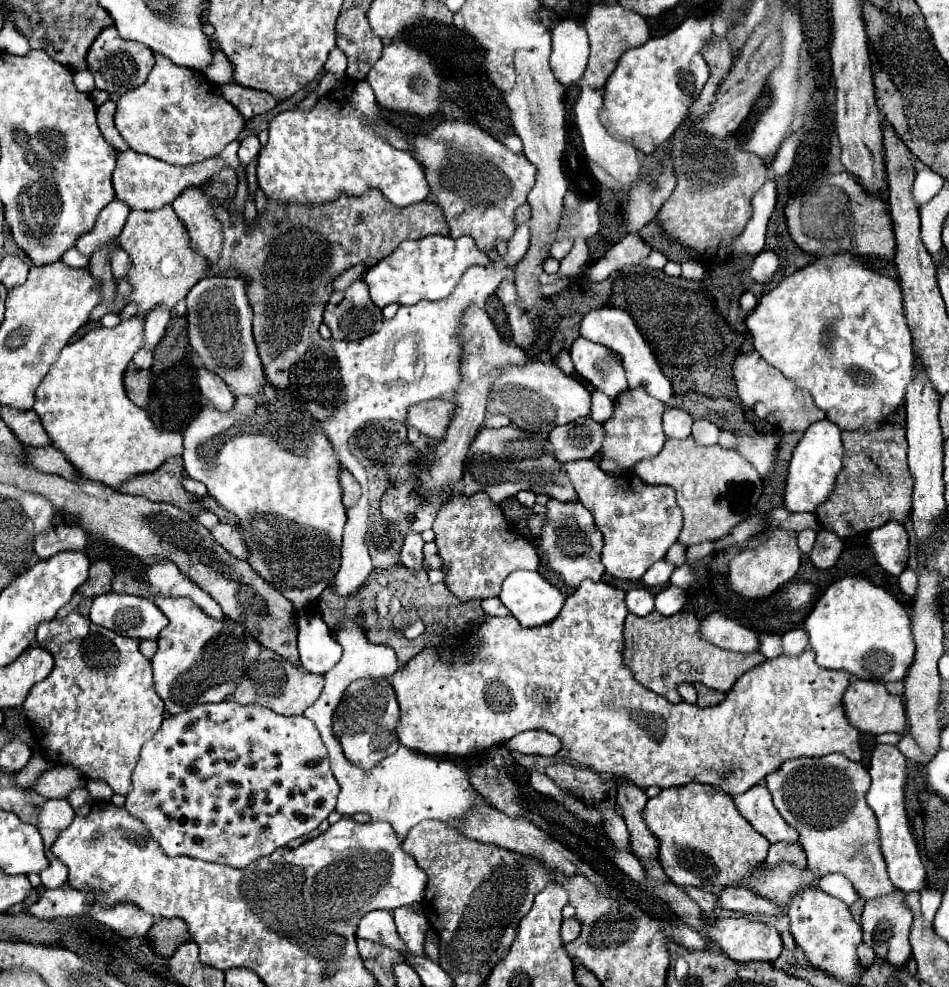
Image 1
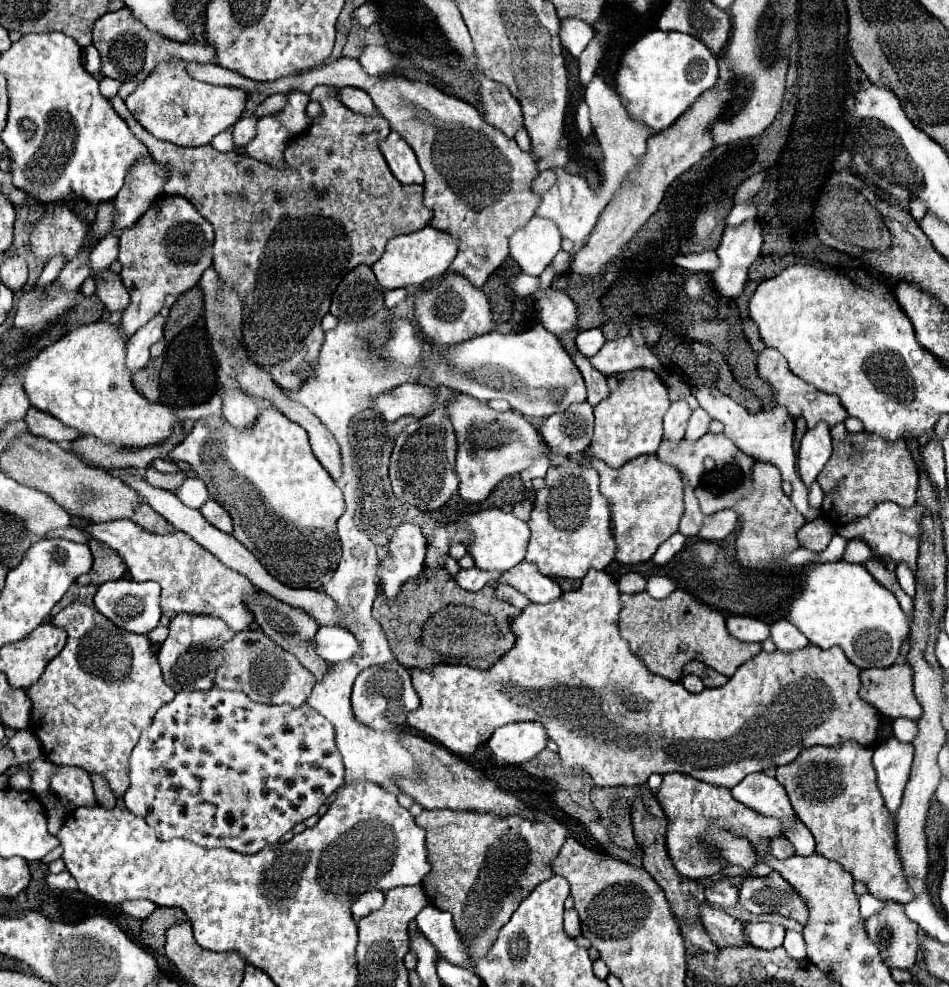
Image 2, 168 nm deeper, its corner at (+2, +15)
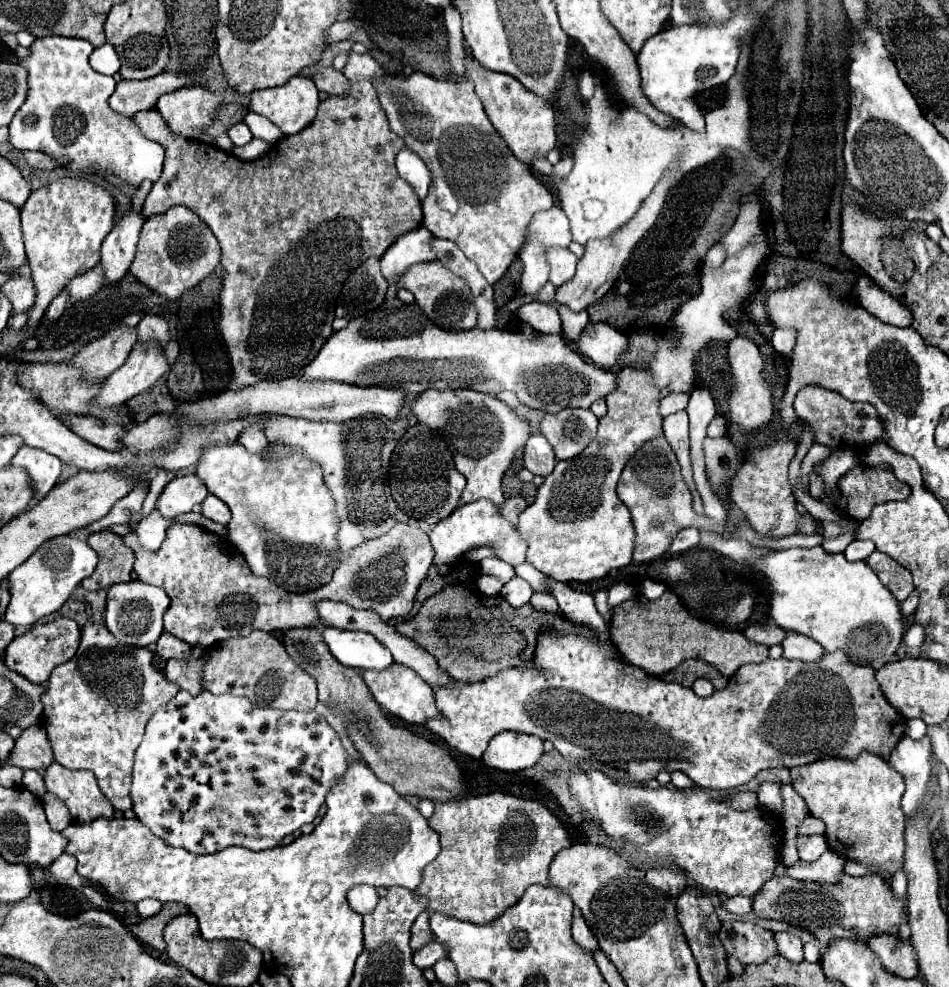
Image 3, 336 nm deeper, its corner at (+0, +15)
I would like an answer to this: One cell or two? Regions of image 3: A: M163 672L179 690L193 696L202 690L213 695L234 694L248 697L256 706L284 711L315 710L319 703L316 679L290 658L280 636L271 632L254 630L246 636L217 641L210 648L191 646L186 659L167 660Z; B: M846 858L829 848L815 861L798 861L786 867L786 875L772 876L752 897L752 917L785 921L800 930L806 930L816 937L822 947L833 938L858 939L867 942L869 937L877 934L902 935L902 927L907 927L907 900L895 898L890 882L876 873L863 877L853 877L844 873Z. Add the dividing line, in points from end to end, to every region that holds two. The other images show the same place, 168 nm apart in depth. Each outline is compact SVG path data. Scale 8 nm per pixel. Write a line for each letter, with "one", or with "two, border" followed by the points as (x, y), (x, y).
A: two, border (208, 648), (207, 657), (201, 667), (203, 689)
B: two, border (786, 875), (798, 880), (820, 883), (834, 883), (845, 875)

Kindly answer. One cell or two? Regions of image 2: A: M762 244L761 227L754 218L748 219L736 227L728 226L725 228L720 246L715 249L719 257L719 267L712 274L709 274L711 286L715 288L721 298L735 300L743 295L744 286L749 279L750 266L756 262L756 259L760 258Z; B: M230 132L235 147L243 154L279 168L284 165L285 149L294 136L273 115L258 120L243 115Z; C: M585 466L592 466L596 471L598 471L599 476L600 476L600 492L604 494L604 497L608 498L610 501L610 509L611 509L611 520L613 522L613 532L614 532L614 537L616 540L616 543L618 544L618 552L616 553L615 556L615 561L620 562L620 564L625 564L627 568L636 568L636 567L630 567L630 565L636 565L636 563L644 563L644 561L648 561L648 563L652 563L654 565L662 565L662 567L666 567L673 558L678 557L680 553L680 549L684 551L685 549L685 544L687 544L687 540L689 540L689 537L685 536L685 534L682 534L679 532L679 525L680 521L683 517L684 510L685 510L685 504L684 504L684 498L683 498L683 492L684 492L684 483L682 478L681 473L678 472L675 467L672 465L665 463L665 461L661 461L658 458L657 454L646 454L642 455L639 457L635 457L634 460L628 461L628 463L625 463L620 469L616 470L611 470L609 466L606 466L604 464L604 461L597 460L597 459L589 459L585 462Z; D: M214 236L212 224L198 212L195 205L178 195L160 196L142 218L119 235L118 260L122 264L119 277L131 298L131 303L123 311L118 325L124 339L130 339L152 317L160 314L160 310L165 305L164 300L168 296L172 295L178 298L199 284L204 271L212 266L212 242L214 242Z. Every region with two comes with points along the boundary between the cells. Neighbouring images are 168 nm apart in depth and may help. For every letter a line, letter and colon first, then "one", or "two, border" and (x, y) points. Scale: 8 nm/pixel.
A: one
B: two, border (257, 120), (255, 135), (240, 149)
C: two, border (678, 532), (674, 532), (657, 547), (653, 554), (652, 562)
D: one

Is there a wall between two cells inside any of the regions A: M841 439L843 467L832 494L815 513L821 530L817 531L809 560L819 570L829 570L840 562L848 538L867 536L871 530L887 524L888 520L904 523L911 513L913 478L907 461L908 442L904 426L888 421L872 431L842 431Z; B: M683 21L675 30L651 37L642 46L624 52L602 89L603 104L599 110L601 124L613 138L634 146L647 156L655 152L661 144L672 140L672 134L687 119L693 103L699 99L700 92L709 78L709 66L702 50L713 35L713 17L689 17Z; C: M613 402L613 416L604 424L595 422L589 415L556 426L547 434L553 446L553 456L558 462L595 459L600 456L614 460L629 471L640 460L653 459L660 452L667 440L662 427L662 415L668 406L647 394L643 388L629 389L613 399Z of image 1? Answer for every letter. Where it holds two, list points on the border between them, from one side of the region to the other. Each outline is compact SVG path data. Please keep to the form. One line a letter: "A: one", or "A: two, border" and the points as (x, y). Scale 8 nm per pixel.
A: two, border (821, 529), (832, 531), (846, 540)
B: one
C: two, border (603, 424), (604, 434), (600, 445), (600, 455)

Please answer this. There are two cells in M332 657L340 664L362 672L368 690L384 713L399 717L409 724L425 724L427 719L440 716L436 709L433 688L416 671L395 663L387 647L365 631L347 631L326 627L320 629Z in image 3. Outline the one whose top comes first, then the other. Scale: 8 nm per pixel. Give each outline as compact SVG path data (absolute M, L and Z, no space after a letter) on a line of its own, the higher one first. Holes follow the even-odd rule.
M326 626L320 630L332 657L345 667L362 672L386 669L395 663L387 647L370 633Z
M392 663L386 669L362 671L363 681L384 713L399 717L409 724L425 724L427 719L440 716L436 709L433 688L416 671L400 663Z

